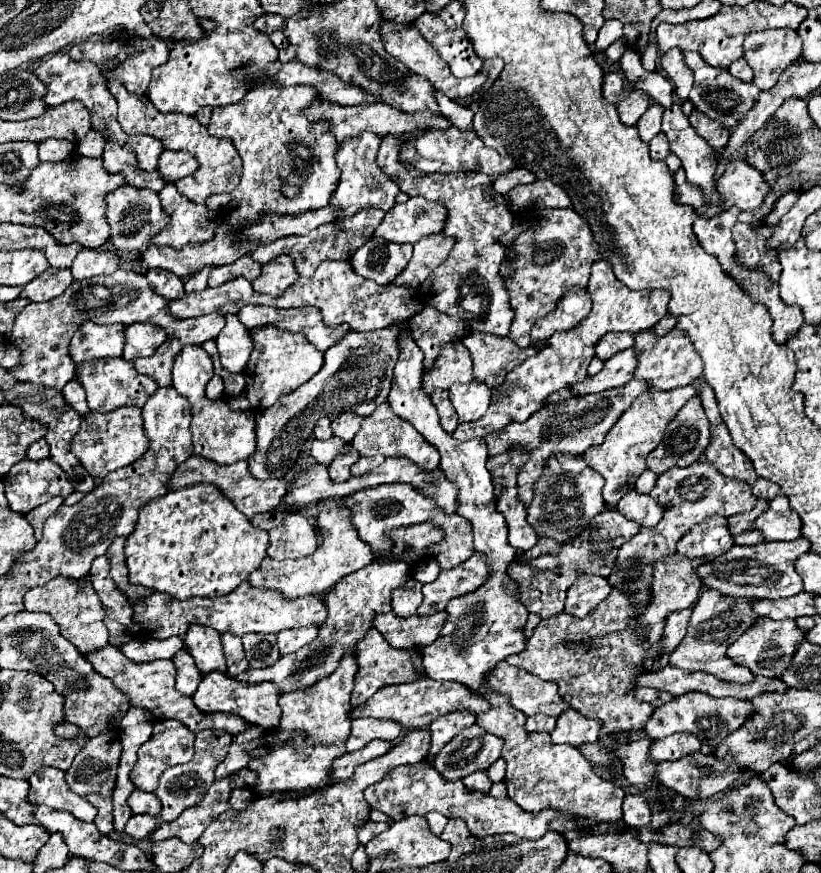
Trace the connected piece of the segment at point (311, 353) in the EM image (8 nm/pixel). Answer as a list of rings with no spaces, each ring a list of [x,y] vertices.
[[[266,326],[252,330],[254,350],[248,362],[248,368],[244,372],[246,378],[246,398],[250,400],[250,406],[256,410],[270,408],[278,398],[294,392],[302,384],[306,384],[324,364],[322,352],[314,348],[302,334],[290,334],[280,332],[278,328]]]

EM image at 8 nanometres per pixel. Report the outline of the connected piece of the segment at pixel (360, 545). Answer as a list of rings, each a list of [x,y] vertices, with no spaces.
[[[326,498],[318,502],[318,524],[320,524],[320,546],[316,548],[314,554],[306,558],[296,558],[296,560],[272,560],[264,558],[262,566],[250,574],[250,582],[256,588],[272,588],[282,592],[288,600],[308,596],[308,594],[324,594],[330,588],[338,584],[344,576],[350,572],[356,572],[358,568],[364,568],[366,564],[374,562],[372,548],[360,540],[358,530],[354,524],[350,524],[350,508],[344,504],[344,498]]]

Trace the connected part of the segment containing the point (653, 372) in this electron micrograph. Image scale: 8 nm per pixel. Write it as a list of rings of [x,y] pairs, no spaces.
[[[644,330],[634,334],[636,344],[634,350],[638,352],[638,366],[634,378],[644,378],[652,388],[658,390],[672,390],[680,386],[688,386],[694,378],[702,376],[702,358],[690,344],[690,338],[682,330],[672,330],[666,336],[656,336],[652,330]]]

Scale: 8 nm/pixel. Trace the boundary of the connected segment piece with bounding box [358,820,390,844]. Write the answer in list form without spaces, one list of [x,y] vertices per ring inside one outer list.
[[[368,820],[368,822],[362,826],[362,830],[358,832],[358,840],[360,840],[362,844],[368,844],[368,842],[370,842],[374,836],[378,836],[380,832],[384,832],[388,826],[390,826],[390,824],[386,824],[386,822],[376,824],[376,822]]]

